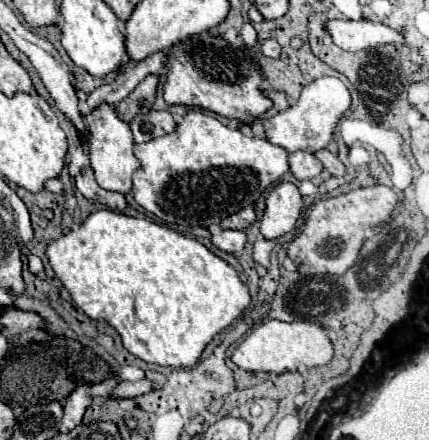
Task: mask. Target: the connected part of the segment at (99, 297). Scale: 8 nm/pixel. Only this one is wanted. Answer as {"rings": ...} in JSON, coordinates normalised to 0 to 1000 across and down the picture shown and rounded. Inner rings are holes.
{"rings":[[[259,475],[217,480],[179,520],[119,548],[110,584],[179,698],[193,702],[203,720],[259,739],[301,802],[361,830],[413,839],[450,834],[478,784],[515,748],[534,743],[580,693],[580,661],[552,616],[459,543],[431,539],[345,495],[296,493]]]}

